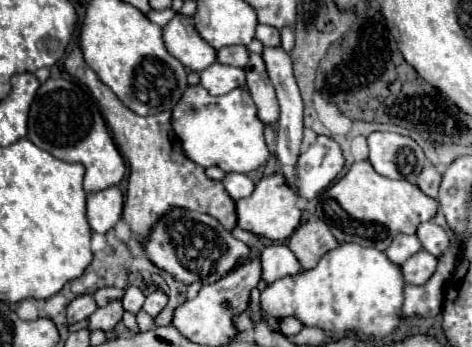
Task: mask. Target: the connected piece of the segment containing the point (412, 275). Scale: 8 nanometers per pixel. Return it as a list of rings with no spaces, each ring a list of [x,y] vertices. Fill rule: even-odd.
[[[419,250],[411,258],[407,258],[401,268],[407,284],[425,284],[437,268],[437,258],[433,254],[427,254],[427,250]]]

